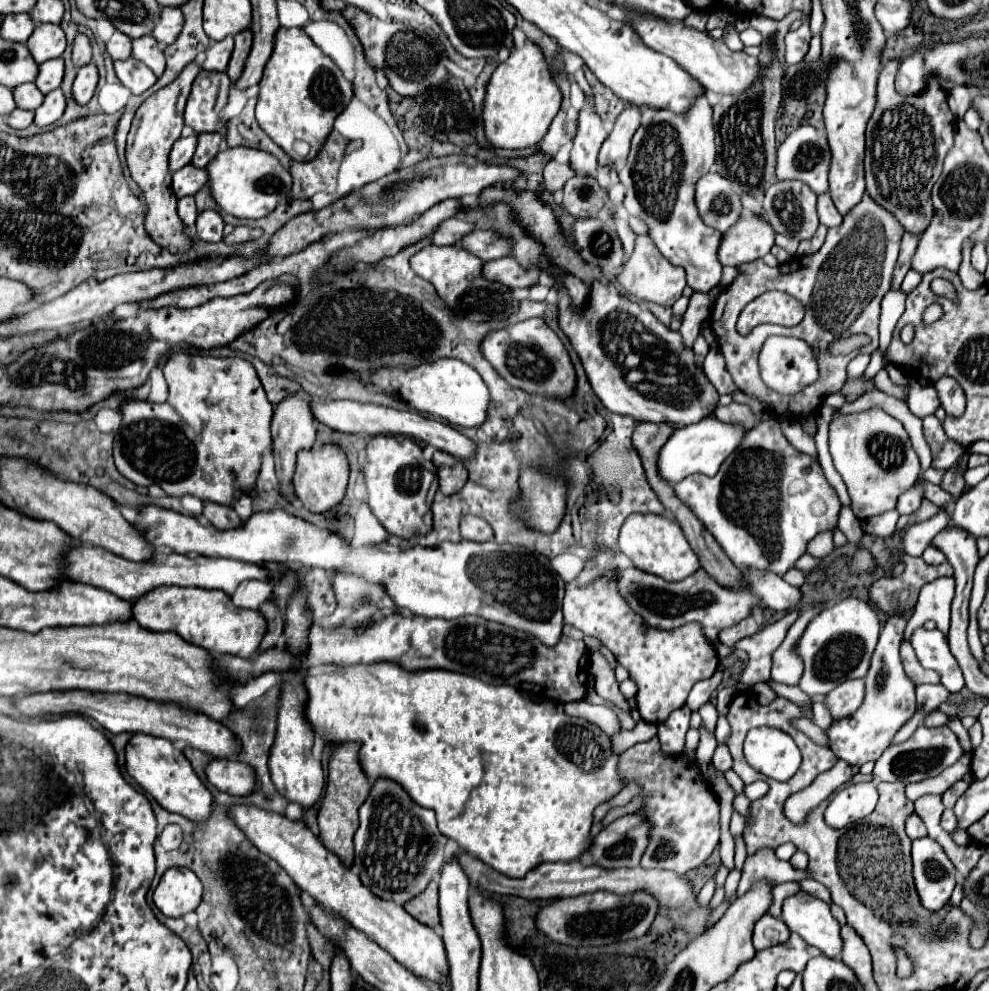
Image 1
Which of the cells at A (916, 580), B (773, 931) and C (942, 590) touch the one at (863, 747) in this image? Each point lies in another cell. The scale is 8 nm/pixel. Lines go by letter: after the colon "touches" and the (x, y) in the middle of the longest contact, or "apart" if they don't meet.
A: touches (896, 613)
B: apart
C: touches (904, 628)

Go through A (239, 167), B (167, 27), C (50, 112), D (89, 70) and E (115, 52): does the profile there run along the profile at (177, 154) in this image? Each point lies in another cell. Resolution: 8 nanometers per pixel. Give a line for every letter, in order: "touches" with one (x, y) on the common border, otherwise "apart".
A: apart
B: apart
C: apart
D: apart
E: apart

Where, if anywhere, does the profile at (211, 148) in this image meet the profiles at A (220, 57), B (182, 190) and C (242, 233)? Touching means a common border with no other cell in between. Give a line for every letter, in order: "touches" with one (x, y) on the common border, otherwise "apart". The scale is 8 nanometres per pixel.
A: apart
B: touches (197, 167)
C: apart

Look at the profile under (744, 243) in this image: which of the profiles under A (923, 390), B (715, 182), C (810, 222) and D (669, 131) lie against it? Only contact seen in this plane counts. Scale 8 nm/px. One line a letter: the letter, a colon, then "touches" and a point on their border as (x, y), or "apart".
A: apart
B: touches (735, 222)
C: touches (770, 224)
D: touches (717, 249)

